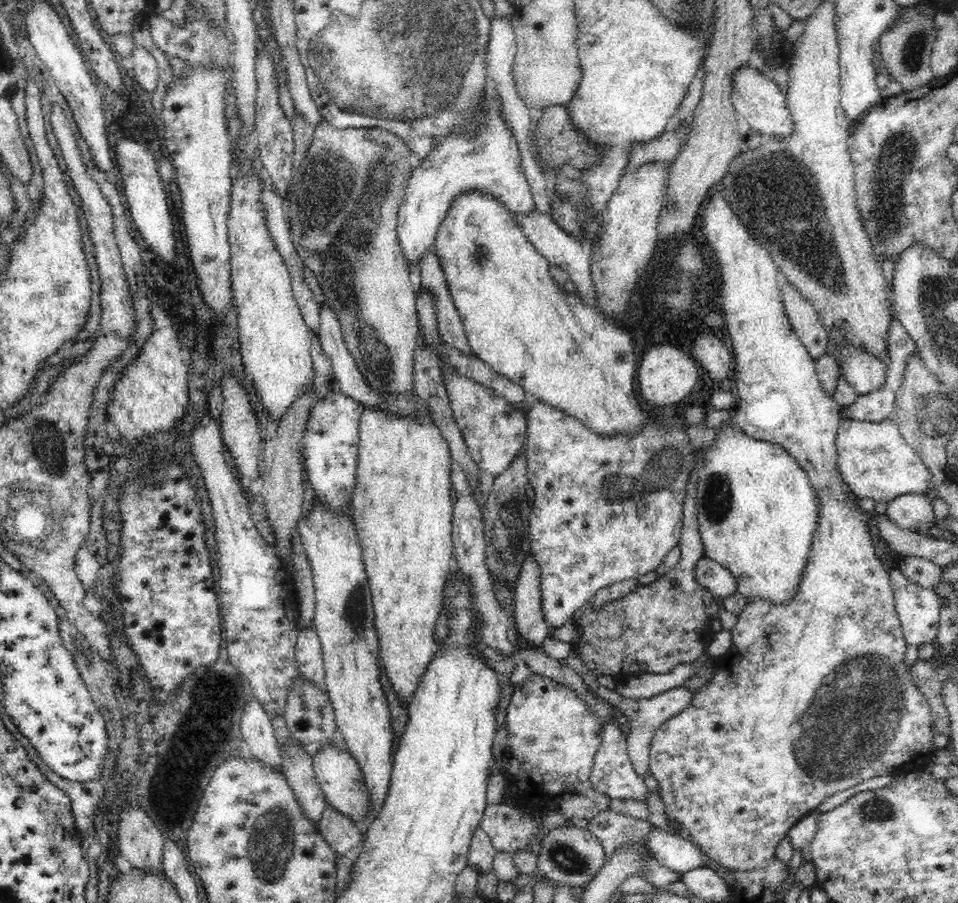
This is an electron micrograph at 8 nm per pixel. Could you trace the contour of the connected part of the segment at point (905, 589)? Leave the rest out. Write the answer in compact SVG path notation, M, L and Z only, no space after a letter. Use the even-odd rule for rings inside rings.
M898 568L891 569L889 580L893 589L893 601L896 604L897 619L901 622L902 635L909 647L919 647L934 643L940 621L940 608L942 604L937 595L930 588L910 581Z

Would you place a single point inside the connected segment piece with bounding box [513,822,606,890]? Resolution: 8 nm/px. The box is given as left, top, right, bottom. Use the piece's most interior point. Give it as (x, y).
(572, 855)

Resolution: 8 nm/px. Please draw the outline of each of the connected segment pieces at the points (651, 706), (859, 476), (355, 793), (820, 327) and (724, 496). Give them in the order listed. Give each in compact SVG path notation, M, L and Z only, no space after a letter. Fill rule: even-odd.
M681 685L651 698L644 699L623 698L615 690L610 690L607 687L598 686L595 689L601 698L610 702L613 707L618 707L628 718L630 722L628 725L630 728L627 728L628 737L626 737L628 758L632 761L638 776L644 778L644 775L649 772L649 744L654 733L660 728L661 724L666 723L674 716L680 715L680 712L686 711L686 708L691 706L692 696L695 695L694 689Z
M842 418L836 432L836 453L839 456L839 471L848 488L857 497L873 498L876 502L888 502L908 493L924 493L931 485L931 474L915 453L895 420L886 418L879 423L860 422Z
M325 744L313 754L313 769L320 789L324 793L328 805L346 815L356 824L365 821L365 806L369 804L369 796L365 787L364 775L355 756L333 744Z
M785 280L781 281L784 312L792 329L799 336L800 342L811 353L814 360L818 360L827 352L828 331L819 319L817 310L809 300L804 298L796 288Z
M724 420L714 428L712 448L703 456L696 493L696 512L703 544L703 556L710 558L736 577L737 593L750 602L788 601L797 593L817 527L817 492L793 459L780 445L766 444L749 437L740 427L730 428Z

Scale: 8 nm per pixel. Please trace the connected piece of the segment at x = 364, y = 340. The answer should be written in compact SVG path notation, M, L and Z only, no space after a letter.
M323 121L315 128L312 144L308 148L306 158L302 162L302 168L299 169L298 176L291 178L288 188L288 218L292 218L288 227L291 230L291 238L297 252L300 252L303 264L310 268L310 272L314 274L318 284L322 289L327 304L336 313L337 319L340 321L343 330L345 344L350 351L350 355L354 357L354 362L358 367L358 371L366 377L366 381L371 388L380 393L390 393L392 395L406 394L410 390L414 390L414 351L416 345L416 333L418 332L418 315L416 314L416 294L414 288L408 279L408 262L404 259L404 253L400 249L399 240L399 208L403 203L405 189L407 188L408 179L412 173L410 166L411 150L406 143L393 133L382 131L376 128L348 128L338 130L333 128L327 121Z

